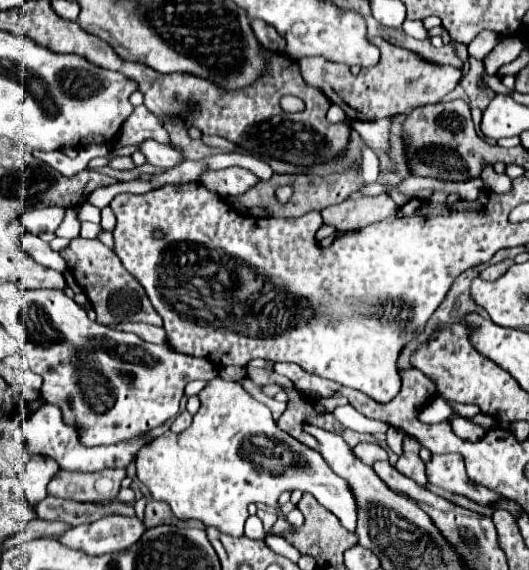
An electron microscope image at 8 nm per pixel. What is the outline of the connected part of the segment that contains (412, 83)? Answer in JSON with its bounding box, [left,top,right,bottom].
[299,37,461,121]

